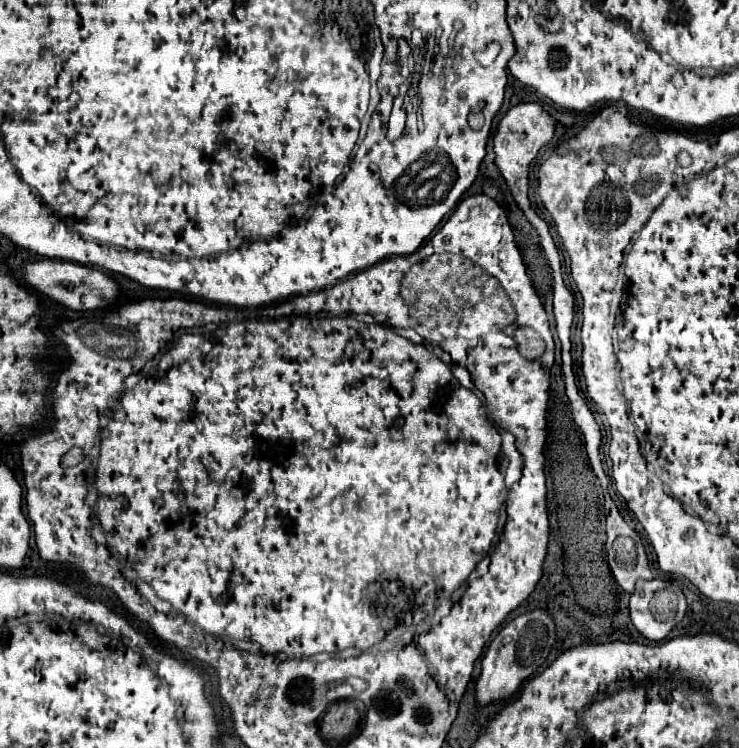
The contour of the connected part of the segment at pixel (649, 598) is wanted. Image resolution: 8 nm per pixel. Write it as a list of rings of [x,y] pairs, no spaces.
[[[652,579],[652,581],[638,581],[636,589],[630,597],[630,619],[634,627],[650,641],[662,641],[674,629],[674,625],[686,613],[686,597],[682,589],[674,581]]]

